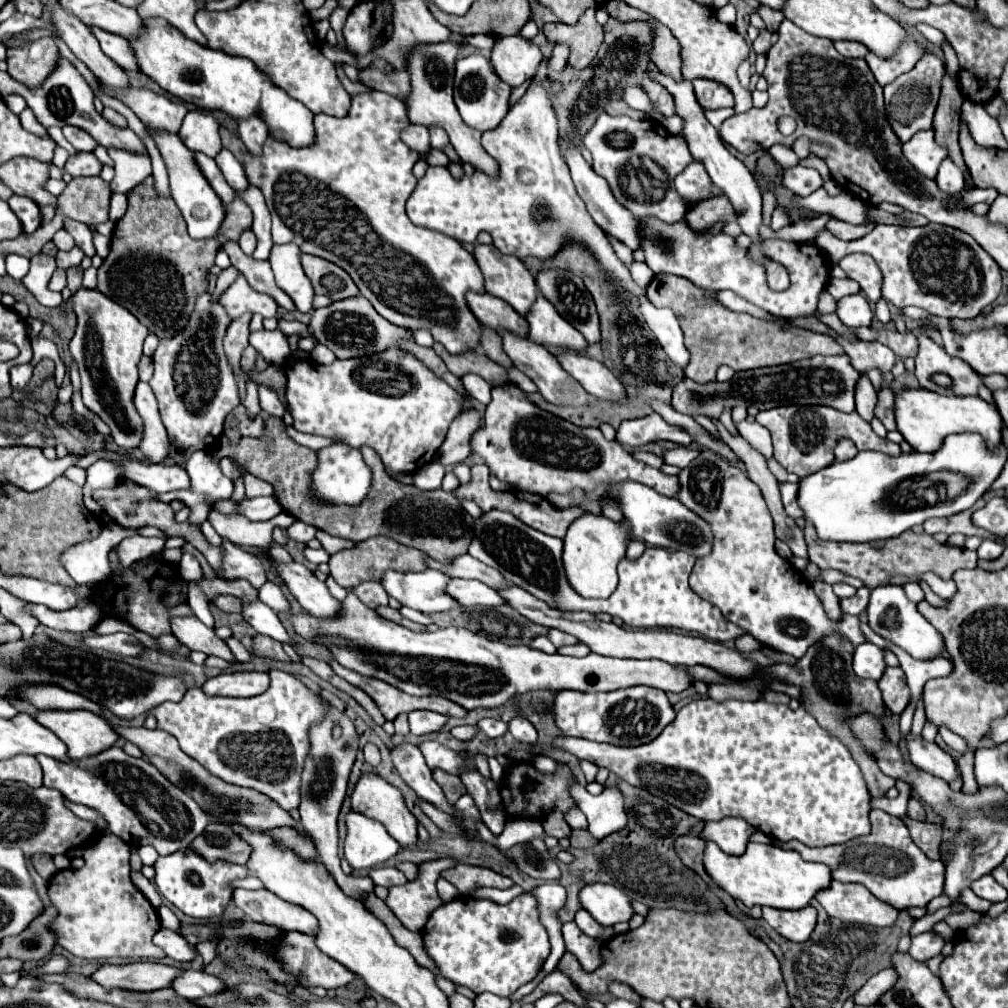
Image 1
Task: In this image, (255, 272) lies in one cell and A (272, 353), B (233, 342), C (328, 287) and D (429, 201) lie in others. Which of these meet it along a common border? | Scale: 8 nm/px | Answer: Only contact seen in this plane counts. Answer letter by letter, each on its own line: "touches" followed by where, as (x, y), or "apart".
A: apart
B: apart
C: apart
D: apart

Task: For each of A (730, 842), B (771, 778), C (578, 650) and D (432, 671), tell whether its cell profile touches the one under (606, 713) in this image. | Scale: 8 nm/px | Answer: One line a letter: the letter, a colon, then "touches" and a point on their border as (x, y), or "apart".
A: apart
B: touches (623, 746)
C: apart
D: touches (612, 690)

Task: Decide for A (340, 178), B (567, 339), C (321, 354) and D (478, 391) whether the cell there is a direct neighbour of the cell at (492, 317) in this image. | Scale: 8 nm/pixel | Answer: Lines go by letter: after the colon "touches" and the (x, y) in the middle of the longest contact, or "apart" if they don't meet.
A: touches (468, 304)
B: touches (527, 324)
C: apart
D: apart

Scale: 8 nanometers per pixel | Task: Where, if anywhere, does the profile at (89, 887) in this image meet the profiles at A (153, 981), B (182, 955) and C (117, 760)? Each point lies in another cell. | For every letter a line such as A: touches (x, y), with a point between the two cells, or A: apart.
A: touches (142, 960)
B: touches (157, 944)
C: touches (122, 840)

